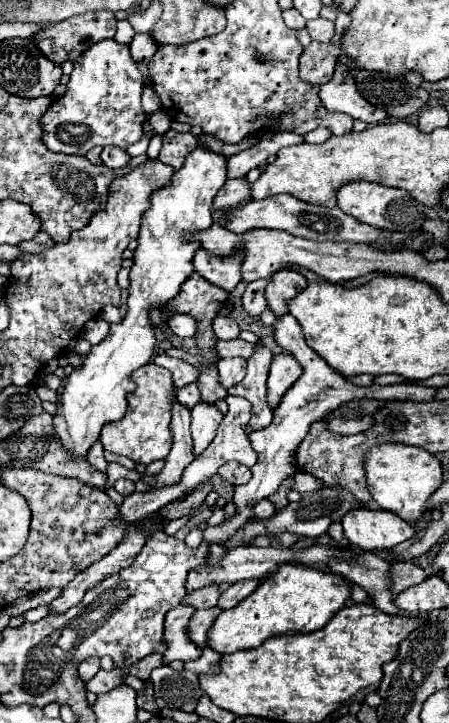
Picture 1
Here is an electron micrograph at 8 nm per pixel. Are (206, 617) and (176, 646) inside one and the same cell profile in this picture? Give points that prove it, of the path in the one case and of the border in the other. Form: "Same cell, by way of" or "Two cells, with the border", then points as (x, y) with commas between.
Two cells, with the border (196, 610), (188, 624), (188, 636), (197, 647), (202, 648)

